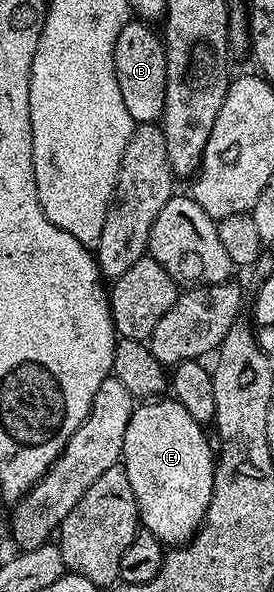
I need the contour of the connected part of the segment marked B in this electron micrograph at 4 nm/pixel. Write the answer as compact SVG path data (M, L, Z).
M138 18L127 21L117 34L113 50L113 66L117 74L117 86L121 86L121 98L125 98L125 110L136 124L154 124L162 121L165 106L165 78L167 77L167 55L163 49L160 33L150 23Z

